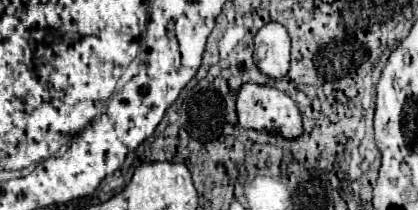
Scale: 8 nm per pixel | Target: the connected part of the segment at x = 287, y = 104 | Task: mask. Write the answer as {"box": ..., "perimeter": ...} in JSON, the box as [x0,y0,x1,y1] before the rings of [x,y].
{"box":[236,84,302,138],"perimeter":[[[242,84],[238,90],[236,98],[236,110],[238,110],[238,120],[242,128],[252,128],[252,130],[274,130],[286,138],[296,138],[302,134],[302,118],[296,102],[284,94],[282,90],[274,86],[262,86],[262,84]]]}

